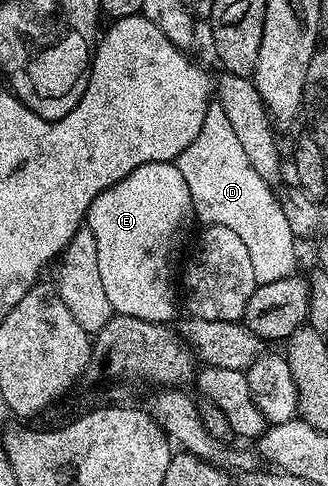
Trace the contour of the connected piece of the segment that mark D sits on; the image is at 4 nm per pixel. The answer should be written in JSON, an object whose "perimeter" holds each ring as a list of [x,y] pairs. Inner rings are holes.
{"perimeter":[[[211,101],[206,109],[204,124],[200,124],[200,132],[197,133],[196,140],[192,140],[192,144],[188,144],[184,152],[180,152],[176,165],[180,168],[180,176],[184,176],[184,180],[188,183],[195,219],[206,226],[232,228],[232,232],[236,232],[236,236],[244,240],[244,245],[248,247],[248,256],[252,256],[252,268],[256,272],[256,280],[259,284],[284,280],[290,274],[295,273],[294,265],[298,262],[297,256],[294,255],[296,239],[288,224],[288,216],[284,216],[284,208],[279,197],[270,191],[273,190],[271,183],[263,180],[260,172],[252,168],[252,160],[248,160],[248,155],[244,153],[240,139],[232,128],[232,123],[229,122],[228,116],[224,116],[221,102]]]}

